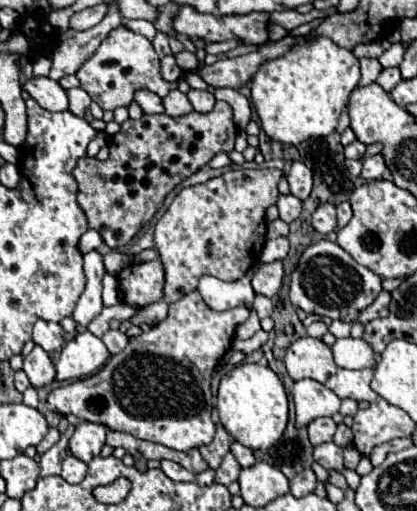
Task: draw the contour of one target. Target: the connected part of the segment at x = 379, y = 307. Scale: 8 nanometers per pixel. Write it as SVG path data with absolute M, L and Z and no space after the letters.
M384 290L382 294L378 294L378 298L376 298L366 310L360 312L360 322L366 324L366 322L370 322L370 320L374 320L374 318L384 318L386 314L390 314L390 310L388 310L390 300L392 300L390 292Z

